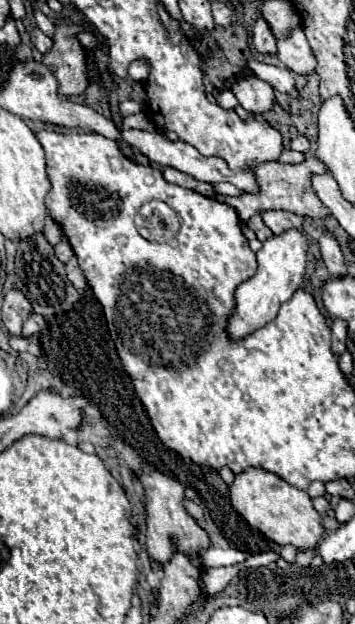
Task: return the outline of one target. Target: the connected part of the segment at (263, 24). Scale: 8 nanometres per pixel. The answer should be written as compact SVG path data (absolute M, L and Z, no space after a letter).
M262 16L254 24L252 42L260 54L276 54L276 38L274 38L268 22Z

